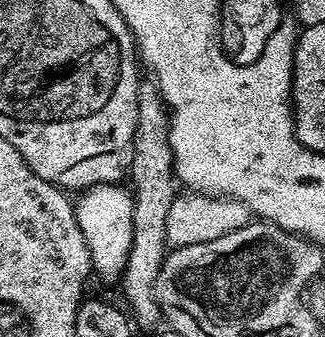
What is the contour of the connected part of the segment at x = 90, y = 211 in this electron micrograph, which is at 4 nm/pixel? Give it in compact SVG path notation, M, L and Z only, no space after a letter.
M104 182L101 186L89 186L75 199L74 209L78 228L82 228L82 236L86 236L86 244L90 248L92 269L104 278L119 279L128 263L128 253L132 247L132 203L134 195L131 189L123 185Z

